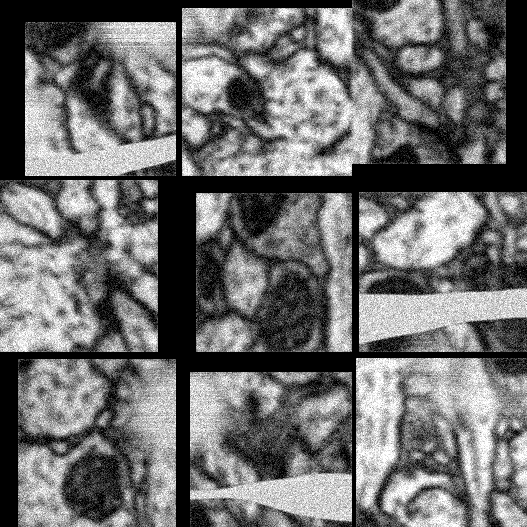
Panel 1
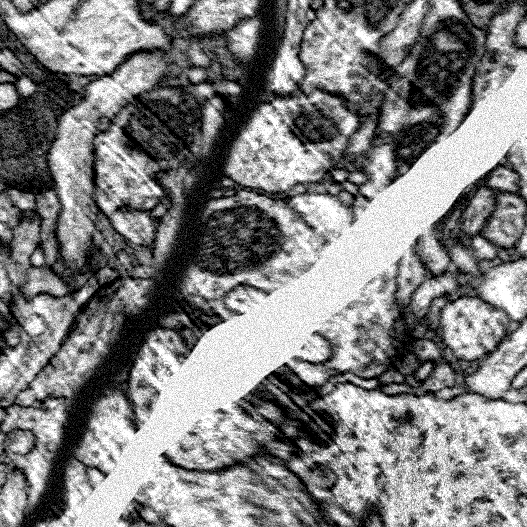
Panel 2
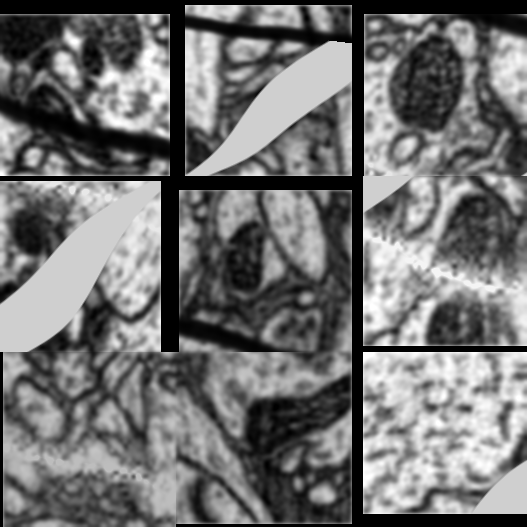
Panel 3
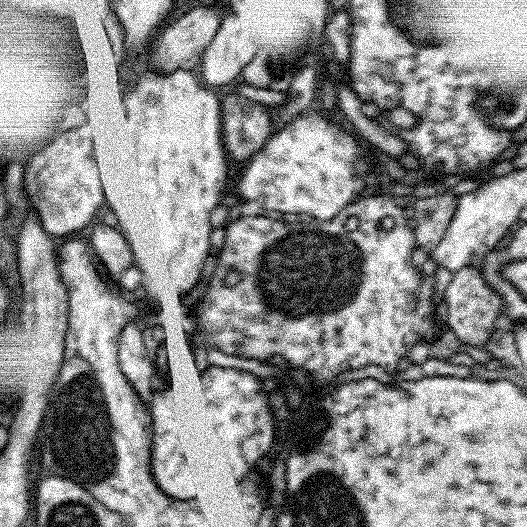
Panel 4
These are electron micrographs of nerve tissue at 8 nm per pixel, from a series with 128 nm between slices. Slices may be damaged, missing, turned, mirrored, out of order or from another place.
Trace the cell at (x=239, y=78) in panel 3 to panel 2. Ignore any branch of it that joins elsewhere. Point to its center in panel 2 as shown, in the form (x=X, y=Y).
(x=152, y=136)

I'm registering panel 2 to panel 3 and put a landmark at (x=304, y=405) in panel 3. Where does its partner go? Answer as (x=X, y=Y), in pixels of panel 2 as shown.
(x=15, y=34)

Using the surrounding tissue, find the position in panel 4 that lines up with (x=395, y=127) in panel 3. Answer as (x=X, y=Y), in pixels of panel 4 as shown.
(x=346, y=304)

